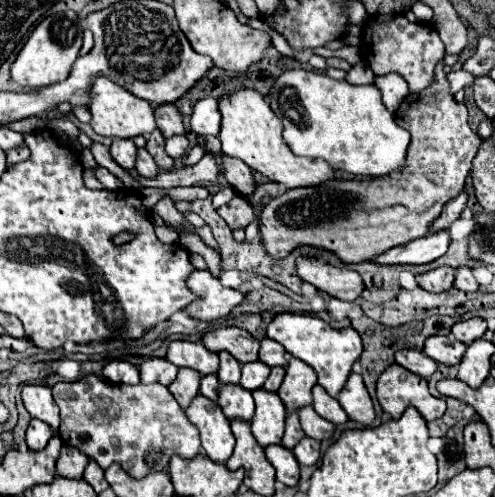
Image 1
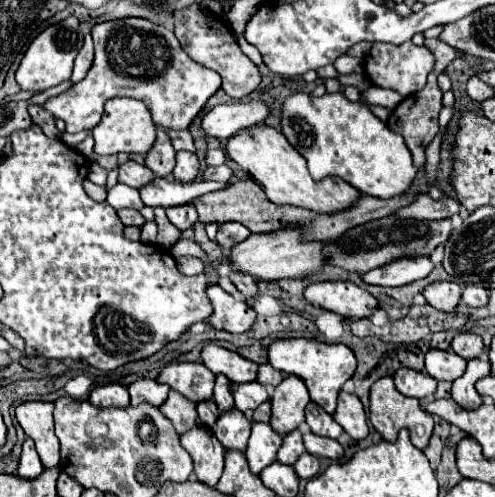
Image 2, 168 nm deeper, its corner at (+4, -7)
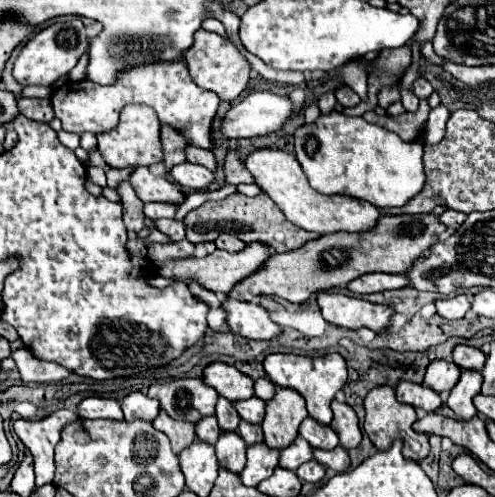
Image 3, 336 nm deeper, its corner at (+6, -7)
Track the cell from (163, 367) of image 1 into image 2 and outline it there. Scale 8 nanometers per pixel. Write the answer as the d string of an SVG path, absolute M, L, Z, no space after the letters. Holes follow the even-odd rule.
M138 379L128 387L128 391L130 391L130 405L132 407L142 405L142 403L148 403L152 407L160 407L166 401L170 389L156 383L154 379Z

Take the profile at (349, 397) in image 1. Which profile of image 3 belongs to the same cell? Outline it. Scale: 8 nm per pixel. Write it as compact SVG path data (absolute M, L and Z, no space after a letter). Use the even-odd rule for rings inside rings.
M336 399L332 401L332 411L334 411L334 419L330 427L340 437L340 445L344 449L358 447L362 439L362 431L360 431L360 421L356 411L348 403L338 403Z

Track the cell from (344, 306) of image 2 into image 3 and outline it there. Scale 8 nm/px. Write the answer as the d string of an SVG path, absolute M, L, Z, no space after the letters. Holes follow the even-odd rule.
M322 291L322 293L318 293L316 301L328 323L338 325L338 327L348 327L348 329L368 327L368 329L380 333L388 327L388 319L394 313L392 307L376 305L366 299L348 297L342 293Z

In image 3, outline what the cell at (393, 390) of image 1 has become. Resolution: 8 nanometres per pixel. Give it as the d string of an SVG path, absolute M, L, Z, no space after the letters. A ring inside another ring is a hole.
M376 387L374 391L370 391L364 399L364 409L366 409L366 419L364 419L364 431L368 433L368 437L372 439L372 443L380 449L380 451L386 451L392 447L392 443L396 439L404 441L404 455L410 457L410 459L424 459L428 453L430 453L430 445L428 445L428 435L422 435L422 433L416 433L412 429L414 421L416 421L416 411L414 407L410 405L404 405L404 403L398 403L396 395L394 395L394 389L392 387ZM412 441L418 441L418 451L412 449Z

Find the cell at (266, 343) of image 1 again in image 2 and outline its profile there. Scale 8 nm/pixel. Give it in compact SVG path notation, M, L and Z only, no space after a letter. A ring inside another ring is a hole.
M270 363L260 365L260 369L258 369L258 379L256 379L260 385L264 385L264 387L276 387L276 385L280 385L282 379L284 379L284 375L280 375L280 371L272 369Z

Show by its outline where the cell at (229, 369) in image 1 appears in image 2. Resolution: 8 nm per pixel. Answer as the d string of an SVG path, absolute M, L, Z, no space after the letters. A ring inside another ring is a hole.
M216 377L216 387L214 387L214 403L218 405L220 411L230 411L234 407L234 397L228 379Z

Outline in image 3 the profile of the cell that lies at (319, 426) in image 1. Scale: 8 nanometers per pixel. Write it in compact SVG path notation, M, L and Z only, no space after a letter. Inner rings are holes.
M340 445L330 449L330 451L316 451L316 449L312 449L312 451L314 451L314 459L318 463L322 463L324 467L330 467L330 469L334 469L338 473L342 473L342 471L346 471L350 467L348 451L344 447L340 447Z

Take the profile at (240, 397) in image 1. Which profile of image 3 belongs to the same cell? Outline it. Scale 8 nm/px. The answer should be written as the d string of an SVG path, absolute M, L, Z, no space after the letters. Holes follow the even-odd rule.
M222 431L216 443L216 457L222 467L240 473L246 465L246 443L236 431Z

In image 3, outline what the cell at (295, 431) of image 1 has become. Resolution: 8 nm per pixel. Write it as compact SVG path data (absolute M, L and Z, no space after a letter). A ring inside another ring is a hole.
M300 435L286 449L280 451L280 467L290 469L290 471L298 469L302 463L306 463L310 459L312 459L312 447Z

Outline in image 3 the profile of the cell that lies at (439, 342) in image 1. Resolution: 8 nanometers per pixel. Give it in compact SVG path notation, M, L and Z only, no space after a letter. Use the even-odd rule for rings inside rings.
M436 359L426 367L426 377L424 377L424 385L432 387L434 391L446 395L460 379L460 367L456 363L450 361L442 361Z

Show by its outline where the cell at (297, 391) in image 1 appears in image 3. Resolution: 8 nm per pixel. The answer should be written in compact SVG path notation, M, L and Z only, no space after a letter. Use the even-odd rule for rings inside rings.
M278 387L274 399L266 405L266 417L262 421L264 443L274 449L284 449L294 437L298 437L298 427L308 415L302 395L290 391L288 387Z

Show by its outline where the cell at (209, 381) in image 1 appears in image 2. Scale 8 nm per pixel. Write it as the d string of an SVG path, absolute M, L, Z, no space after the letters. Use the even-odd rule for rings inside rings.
M204 401L204 403L198 405L198 417L200 417L200 423L204 427L212 429L214 423L216 423L216 419L218 419L218 415L220 415L220 411L218 411L218 407L216 407L214 401Z

